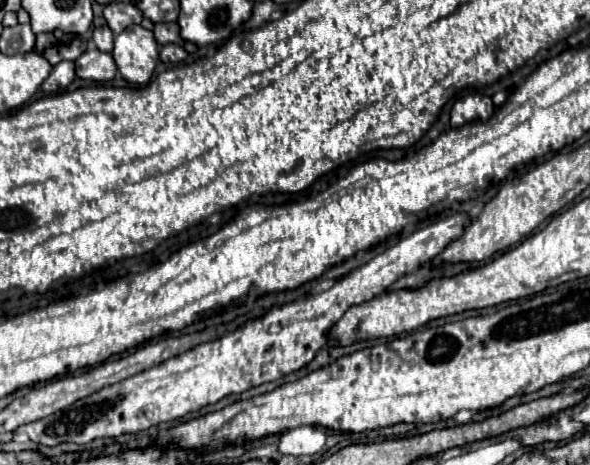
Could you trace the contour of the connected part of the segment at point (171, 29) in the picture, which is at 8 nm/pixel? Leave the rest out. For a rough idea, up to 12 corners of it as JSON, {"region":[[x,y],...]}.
{"region":[[157,23],[155,41],[183,45],[177,23]]}

